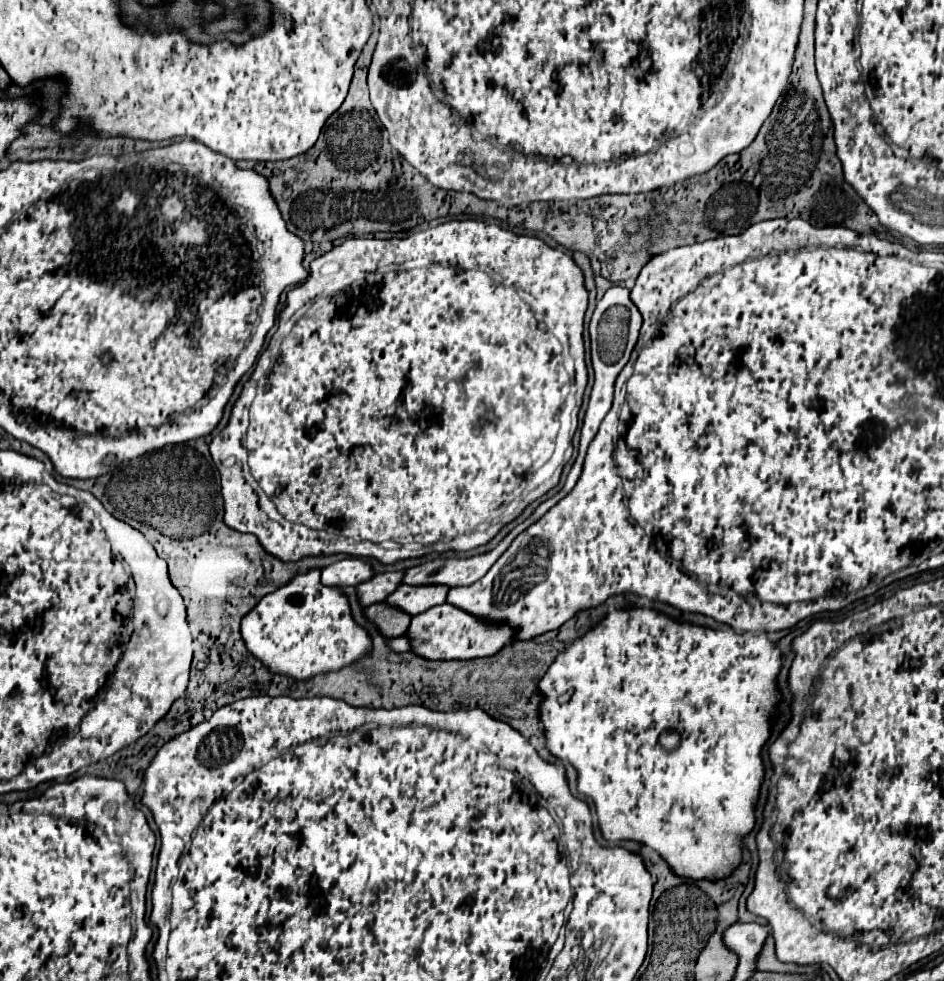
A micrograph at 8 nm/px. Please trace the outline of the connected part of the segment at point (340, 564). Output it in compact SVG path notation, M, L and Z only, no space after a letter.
M355 557L337 561L321 571L321 583L329 587L349 587L349 585L355 587L361 581L367 581L369 577L373 577L371 565Z

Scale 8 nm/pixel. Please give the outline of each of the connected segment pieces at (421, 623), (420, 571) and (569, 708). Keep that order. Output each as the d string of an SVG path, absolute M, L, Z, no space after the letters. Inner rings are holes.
M443 603L437 605L421 615L415 615L411 619L411 625L405 633L411 643L411 651L425 659L477 659L477 657L489 657L495 655L501 647L513 643L515 631L507 625L491 625L477 617L469 617L469 613Z
M511 531L497 549L477 555L477 557L467 557L467 559L435 559L427 561L423 565L417 565L413 569L407 569L403 575L403 585L447 585L447 587L461 587L461 585L471 585L477 579L481 579L491 565L509 549L513 539L519 533Z
M633 607L633 609L617 609L609 611L591 631L587 631L583 637L571 641L563 653L557 655L553 665L547 669L545 677L539 681L541 689L541 705L539 705L539 717L547 739L547 749L557 759L569 761L577 769L577 791L583 795L589 795L595 803L595 813L599 819L599 829L603 839L607 841L637 841L647 847L651 847L661 859L669 863L673 873L685 879L707 879L707 881L721 881L733 875L733 871L741 865L741 853L743 853L743 839L753 831L755 827L755 805L759 799L759 789L765 775L765 765L761 765L761 749L771 737L773 717L779 715L777 705L781 701L781 693L777 689L777 675L783 667L783 653L777 649L773 641L767 639L767 635L759 633L745 633L735 635L733 631L713 629L713 631L693 631L689 625L681 625L671 621L667 615L657 613L647 607ZM667 729L673 729L681 735L681 741L677 749L665 751L659 747L659 735Z

